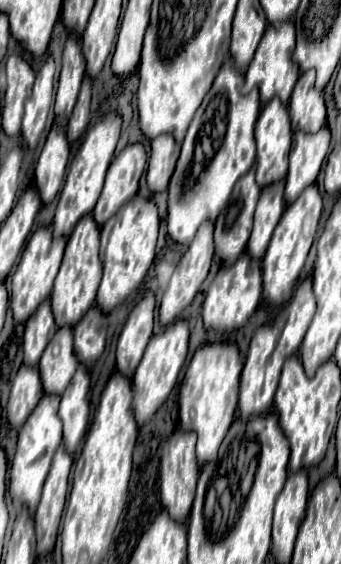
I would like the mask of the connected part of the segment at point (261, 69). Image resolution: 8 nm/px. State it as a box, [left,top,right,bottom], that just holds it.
[246,20,300,104]

